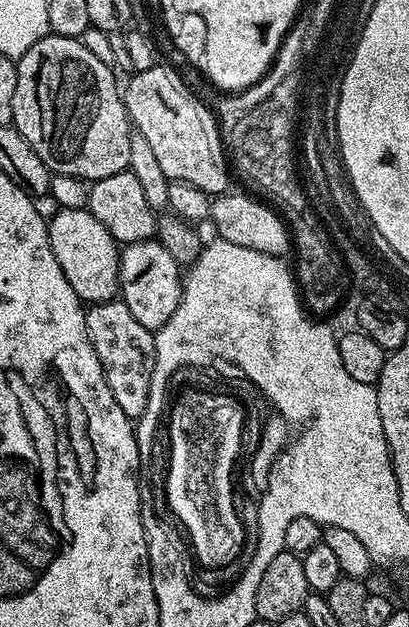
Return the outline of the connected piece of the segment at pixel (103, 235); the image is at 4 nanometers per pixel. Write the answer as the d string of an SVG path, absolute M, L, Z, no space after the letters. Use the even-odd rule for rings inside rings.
M88 208L59 209L47 224L51 251L55 251L55 259L59 259L59 267L63 267L63 275L67 275L67 283L71 283L71 291L75 291L77 298L83 303L114 300L121 288L121 249L111 231L107 231L107 227L103 227L103 223L99 223L99 219L95 219Z

